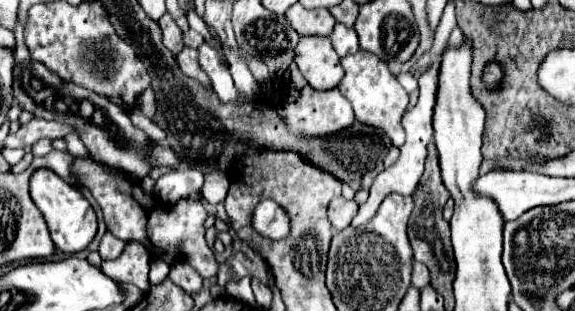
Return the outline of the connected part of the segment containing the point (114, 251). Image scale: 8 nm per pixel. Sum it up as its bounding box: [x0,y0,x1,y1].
[99,231,125,259]

